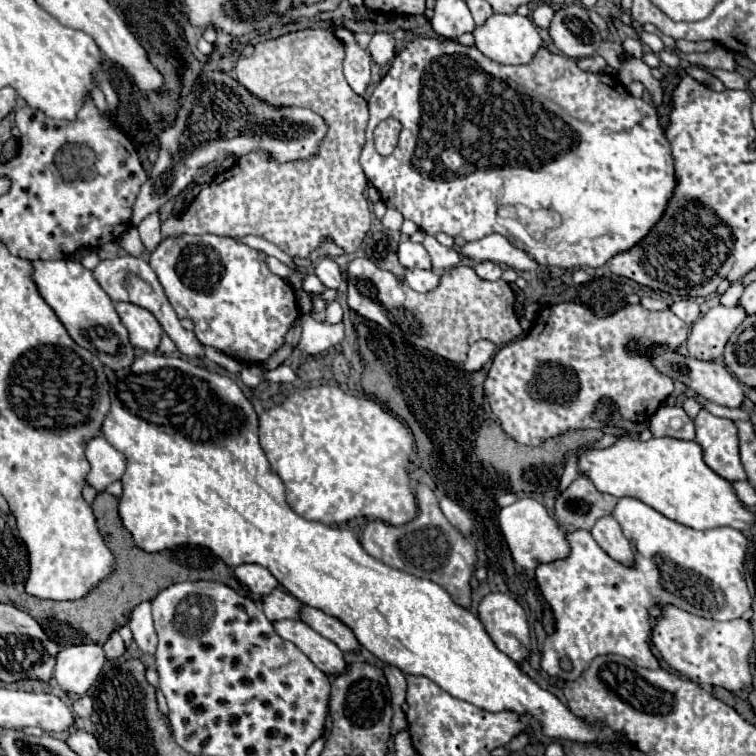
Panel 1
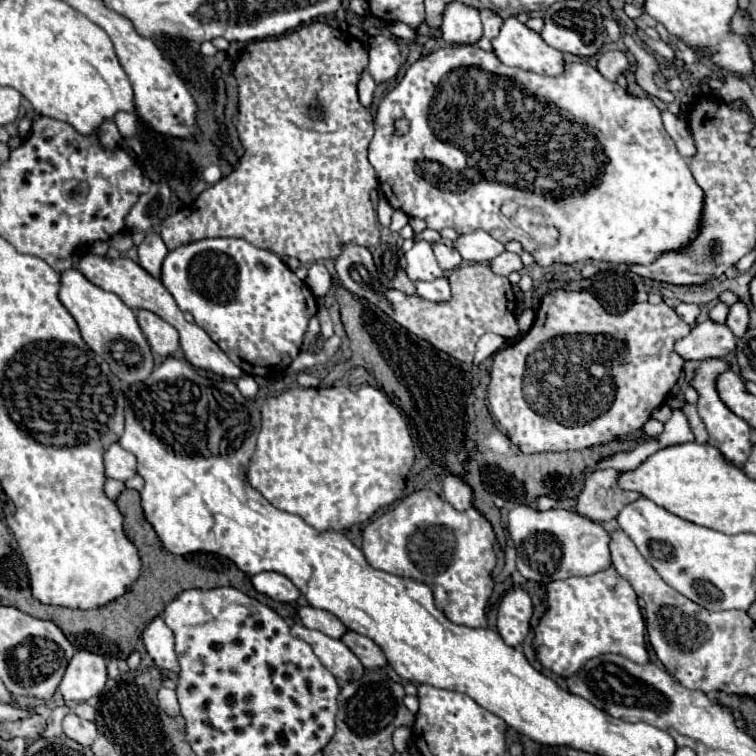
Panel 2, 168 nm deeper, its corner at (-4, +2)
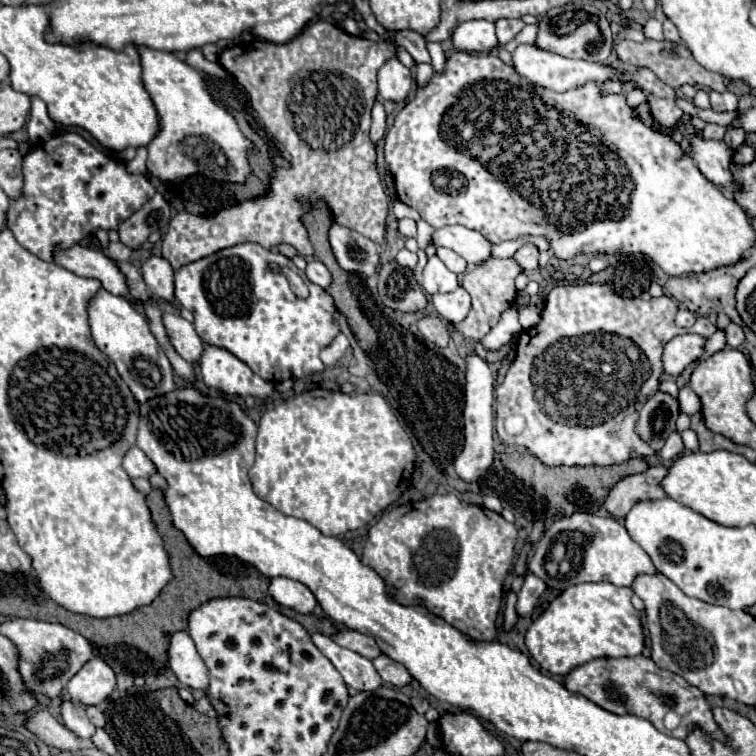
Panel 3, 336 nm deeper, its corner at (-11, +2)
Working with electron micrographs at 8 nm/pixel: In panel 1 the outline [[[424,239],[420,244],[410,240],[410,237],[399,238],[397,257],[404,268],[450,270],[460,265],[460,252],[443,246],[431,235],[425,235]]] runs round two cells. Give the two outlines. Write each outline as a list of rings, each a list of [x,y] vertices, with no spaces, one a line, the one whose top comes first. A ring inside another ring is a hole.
[[[425,235],[424,239],[423,247],[430,256],[432,270],[450,270],[453,266],[460,265],[460,252],[454,248],[443,246],[431,235]]]
[[[410,237],[399,238],[397,257],[404,268],[432,269],[430,256],[423,243],[413,242]]]

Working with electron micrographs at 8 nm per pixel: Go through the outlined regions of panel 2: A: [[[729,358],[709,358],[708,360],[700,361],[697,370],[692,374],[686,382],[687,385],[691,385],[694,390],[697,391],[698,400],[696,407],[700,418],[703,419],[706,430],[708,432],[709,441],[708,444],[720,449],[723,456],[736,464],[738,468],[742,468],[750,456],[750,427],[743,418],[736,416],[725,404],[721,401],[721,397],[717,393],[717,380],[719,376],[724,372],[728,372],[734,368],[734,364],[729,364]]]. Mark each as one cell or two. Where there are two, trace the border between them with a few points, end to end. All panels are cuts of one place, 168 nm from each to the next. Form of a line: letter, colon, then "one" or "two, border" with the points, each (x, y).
A: one

